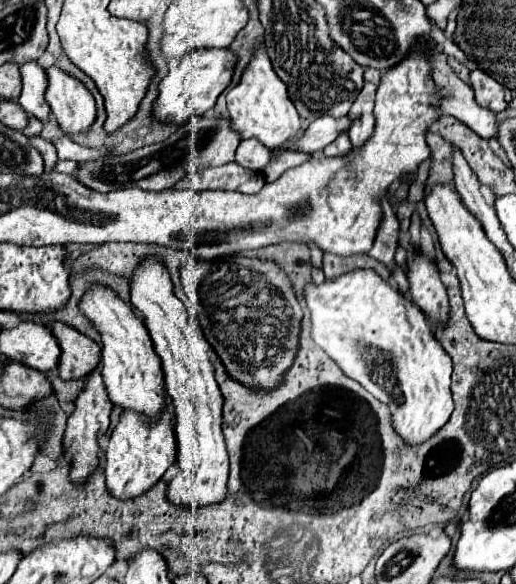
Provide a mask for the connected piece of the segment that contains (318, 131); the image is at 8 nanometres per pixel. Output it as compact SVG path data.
M322 116L322 118L310 122L306 132L296 142L296 150L306 152L306 154L324 150L330 142L334 142L334 136L338 136L342 130L348 130L348 124L350 122L346 116L338 118L338 120L334 120L330 116Z

